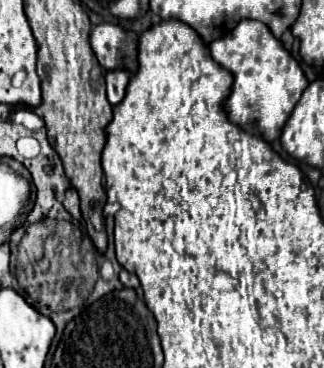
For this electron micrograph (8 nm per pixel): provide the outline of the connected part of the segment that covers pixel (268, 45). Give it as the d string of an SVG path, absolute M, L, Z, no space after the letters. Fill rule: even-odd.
M240 20L236 28L210 44L212 58L234 76L232 94L226 102L228 116L246 130L258 130L266 140L274 140L300 100L308 78L298 60L284 48L272 30L260 20Z

